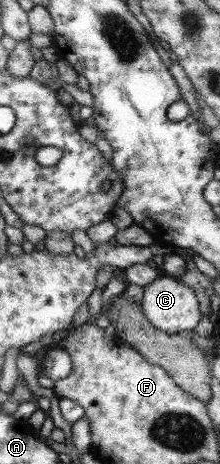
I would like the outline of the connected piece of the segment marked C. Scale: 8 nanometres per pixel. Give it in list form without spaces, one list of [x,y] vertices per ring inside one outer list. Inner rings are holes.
[[[161,276],[151,281],[149,285],[143,288],[140,307],[145,319],[161,331],[173,335],[173,333],[191,332],[197,325],[197,321],[201,319],[202,314],[198,308],[198,301],[192,289],[187,285],[183,285],[175,277]]]

